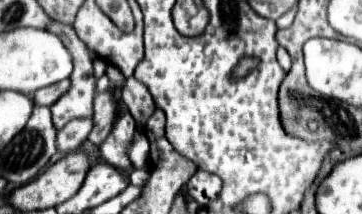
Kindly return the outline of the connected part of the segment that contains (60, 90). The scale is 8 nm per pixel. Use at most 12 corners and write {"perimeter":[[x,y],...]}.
{"perimeter":[[69,80],[45,86],[33,94],[37,106],[51,106],[69,88]]}

